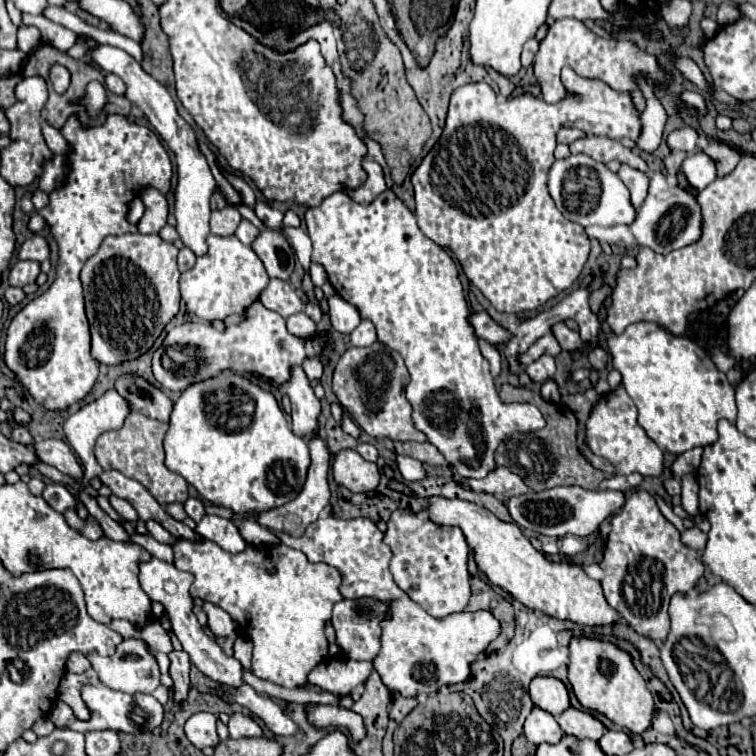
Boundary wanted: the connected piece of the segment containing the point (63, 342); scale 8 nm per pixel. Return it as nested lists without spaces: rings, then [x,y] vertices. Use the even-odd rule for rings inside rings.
[[[69,115],[65,125],[59,129],[69,145],[67,165],[69,173],[61,187],[49,193],[49,205],[39,209],[37,213],[47,221],[51,235],[59,249],[57,269],[55,269],[55,281],[51,287],[39,295],[37,299],[29,301],[11,321],[7,329],[7,341],[5,341],[5,363],[7,367],[21,379],[21,383],[27,387],[31,397],[47,407],[47,409],[67,409],[73,403],[81,401],[93,387],[99,363],[89,353],[89,321],[83,303],[83,287],[81,287],[81,267],[85,261],[97,253],[99,245],[107,235],[121,235],[121,233],[135,233],[137,225],[127,221],[129,203],[135,199],[139,189],[155,187],[163,195],[171,189],[171,159],[167,149],[161,145],[159,137],[145,125],[139,125],[123,115],[107,115],[105,123],[99,127],[83,127],[77,115]]]

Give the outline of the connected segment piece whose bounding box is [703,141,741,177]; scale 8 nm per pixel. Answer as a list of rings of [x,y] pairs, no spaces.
[[[711,141],[703,151],[717,163],[717,177],[729,175],[741,159],[741,153],[737,149],[733,149],[727,143],[719,143],[719,141]]]

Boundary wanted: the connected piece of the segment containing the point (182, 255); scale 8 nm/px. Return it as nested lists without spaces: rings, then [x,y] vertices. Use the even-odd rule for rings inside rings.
[[[183,247],[183,249],[179,251],[177,261],[179,261],[179,271],[187,271],[187,269],[193,267],[195,255],[193,255],[193,251],[189,251],[189,247]]]

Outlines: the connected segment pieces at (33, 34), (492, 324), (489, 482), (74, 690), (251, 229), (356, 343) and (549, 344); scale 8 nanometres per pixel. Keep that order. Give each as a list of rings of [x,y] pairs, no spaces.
[[[21,27],[17,33],[17,47],[25,53],[31,53],[41,43],[41,35],[37,27]]]
[[[487,311],[473,313],[471,325],[473,325],[477,337],[483,337],[493,345],[505,345],[511,339],[511,333],[505,327],[501,327],[497,321],[493,321]]]
[[[497,467],[485,479],[467,479],[465,485],[473,491],[491,493],[499,499],[509,499],[513,495],[529,493],[529,487],[525,485],[525,481],[519,475],[511,473],[507,467]]]
[[[87,669],[85,673],[65,673],[59,683],[59,699],[67,703],[73,709],[75,719],[89,721],[89,709],[85,707],[85,701],[81,699],[81,687],[83,685],[97,685],[97,673],[93,669]]]
[[[243,219],[243,221],[239,223],[237,231],[235,231],[237,239],[239,239],[241,243],[245,243],[245,245],[251,245],[251,243],[253,243],[253,239],[255,239],[259,233],[261,233],[261,231],[259,231],[253,223],[249,223],[247,219]]]
[[[361,321],[361,325],[357,329],[353,329],[349,337],[351,337],[353,347],[369,347],[377,341],[375,327],[373,327],[371,321]]]
[[[547,333],[547,335],[543,335],[541,339],[537,339],[537,341],[529,347],[529,351],[519,357],[519,361],[521,361],[521,367],[527,367],[529,363],[533,363],[535,359],[539,359],[541,355],[553,355],[553,357],[557,357],[559,353],[561,353],[561,347],[559,347],[555,335],[553,335],[553,333]]]

